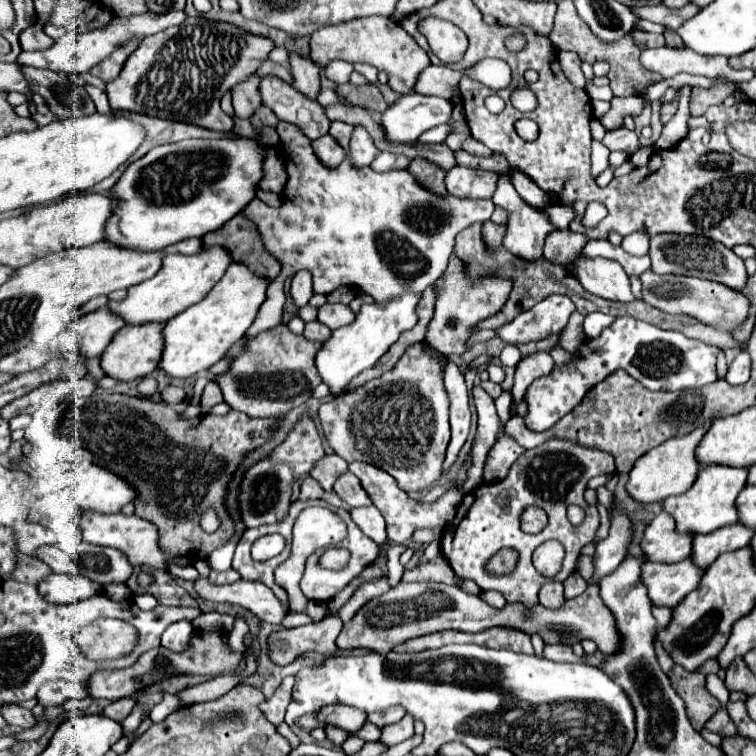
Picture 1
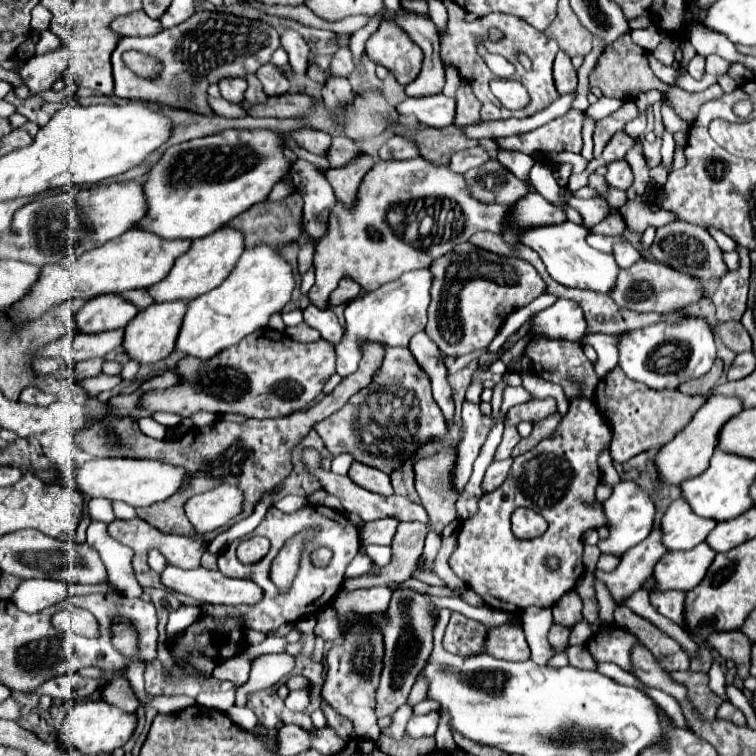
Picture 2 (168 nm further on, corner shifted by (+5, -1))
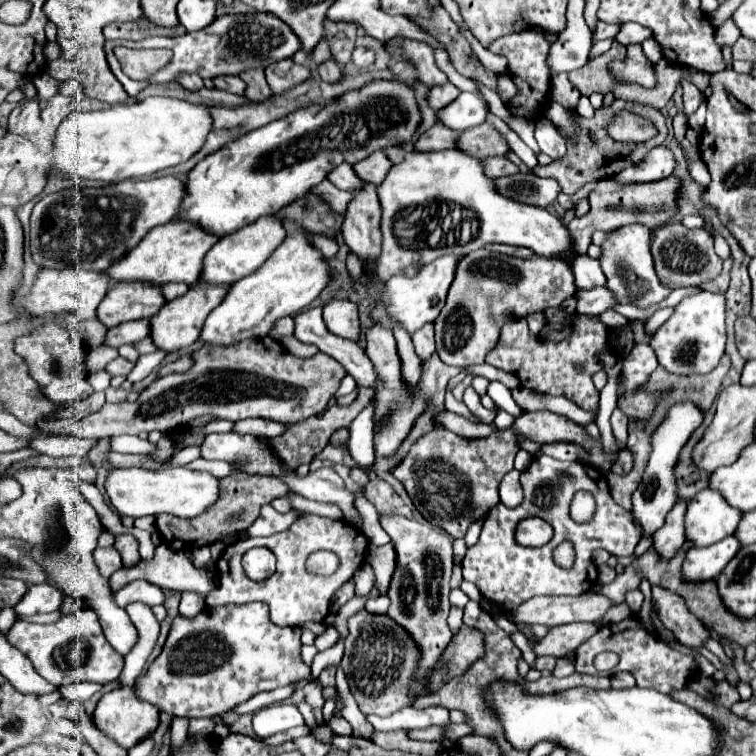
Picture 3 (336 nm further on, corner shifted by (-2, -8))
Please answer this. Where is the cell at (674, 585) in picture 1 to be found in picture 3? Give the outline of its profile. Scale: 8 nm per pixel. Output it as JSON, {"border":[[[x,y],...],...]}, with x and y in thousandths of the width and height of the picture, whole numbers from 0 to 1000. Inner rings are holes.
{"border":[[[966,708],[944,721],[913,726],[905,742],[905,763],[910,769],[937,769],[950,763],[979,724],[979,716]]]}

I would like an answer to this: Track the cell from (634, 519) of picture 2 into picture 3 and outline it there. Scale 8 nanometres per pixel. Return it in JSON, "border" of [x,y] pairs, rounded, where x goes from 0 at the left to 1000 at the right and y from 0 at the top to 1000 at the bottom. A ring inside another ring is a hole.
{"border":[[[899,530],[884,541],[884,552],[878,552],[878,557],[865,567],[860,578],[862,597],[860,597],[860,607],[849,628],[849,639],[836,655],[836,668],[839,668],[836,679],[841,689],[849,692],[849,708],[865,708],[878,694],[884,676],[894,668],[897,644],[894,644],[892,620],[897,612],[897,602],[902,591],[907,589],[907,583],[913,581],[913,575],[929,562],[929,557],[931,557],[931,546],[926,538],[921,538],[913,530]]]}

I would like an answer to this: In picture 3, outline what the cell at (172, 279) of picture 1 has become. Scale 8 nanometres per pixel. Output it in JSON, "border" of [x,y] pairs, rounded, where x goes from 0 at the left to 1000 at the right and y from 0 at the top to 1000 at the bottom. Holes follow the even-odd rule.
{"border":[[[352,284],[352,287],[344,287],[339,295],[333,298],[325,298],[304,311],[296,311],[288,316],[288,321],[275,332],[272,343],[270,343],[270,358],[267,358],[267,366],[265,372],[272,372],[272,374],[312,374],[317,372],[320,366],[336,361],[360,335],[362,329],[378,316],[378,303],[373,298],[373,292],[362,284]]]}

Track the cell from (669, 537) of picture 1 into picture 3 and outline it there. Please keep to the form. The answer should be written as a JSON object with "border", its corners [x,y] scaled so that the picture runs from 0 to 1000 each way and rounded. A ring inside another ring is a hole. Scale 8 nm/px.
{"border":[[[931,647],[910,665],[907,710],[921,724],[942,721],[963,708],[971,708],[981,687],[979,673],[968,673],[952,649]]]}

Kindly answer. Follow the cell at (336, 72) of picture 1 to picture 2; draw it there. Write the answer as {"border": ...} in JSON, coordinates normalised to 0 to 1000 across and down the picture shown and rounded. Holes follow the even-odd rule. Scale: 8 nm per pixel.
{"border":[[[448,63],[440,77],[438,77],[438,87],[435,87],[435,101],[446,101],[446,103],[459,103],[467,95],[467,79],[464,79],[464,66],[462,63]]]}

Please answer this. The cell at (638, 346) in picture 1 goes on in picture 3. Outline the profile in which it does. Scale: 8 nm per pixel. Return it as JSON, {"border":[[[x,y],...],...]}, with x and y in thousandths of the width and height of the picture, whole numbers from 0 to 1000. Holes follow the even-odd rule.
{"border":[[[923,388],[910,396],[905,396],[892,417],[865,440],[865,448],[860,451],[862,462],[868,464],[868,472],[873,483],[886,493],[899,496],[931,496],[939,493],[955,467],[960,454],[960,433],[958,433],[958,388]]]}

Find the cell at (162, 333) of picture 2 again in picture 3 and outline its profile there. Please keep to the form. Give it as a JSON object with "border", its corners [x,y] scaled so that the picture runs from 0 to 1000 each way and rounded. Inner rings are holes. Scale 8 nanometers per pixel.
{"border":[[[257,374],[249,388],[222,398],[217,403],[217,409],[212,409],[212,414],[206,414],[201,419],[201,448],[204,454],[222,464],[222,467],[230,467],[235,462],[246,462],[251,459],[262,446],[265,446],[265,438],[270,433],[270,425],[275,419],[275,414],[291,403],[302,388],[304,377],[280,377],[280,374]]]}

